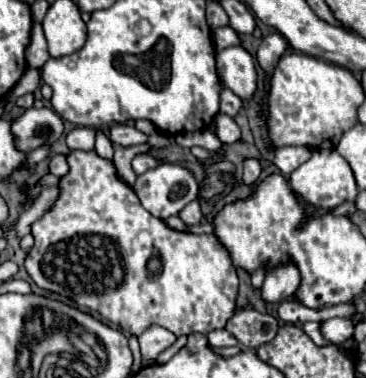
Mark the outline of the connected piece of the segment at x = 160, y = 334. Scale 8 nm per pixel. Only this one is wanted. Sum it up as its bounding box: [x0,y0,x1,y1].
[139,326,175,358]

